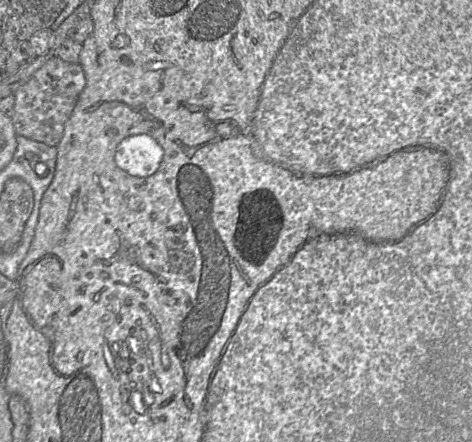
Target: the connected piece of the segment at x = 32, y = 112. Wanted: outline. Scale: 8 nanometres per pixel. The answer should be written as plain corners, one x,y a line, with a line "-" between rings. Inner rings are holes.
56,55
50,57
14,94
15,106
11,119
17,135
57,146
85,85
86,77
80,63
71,64

